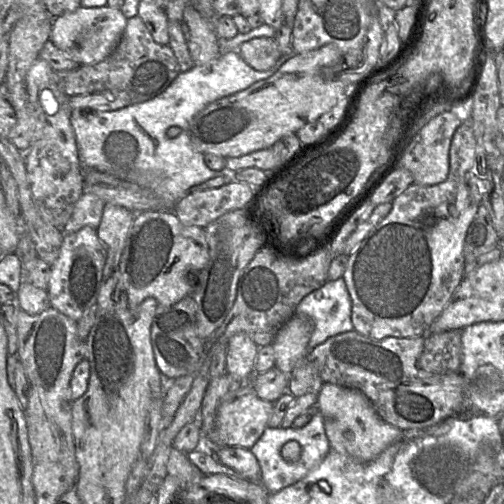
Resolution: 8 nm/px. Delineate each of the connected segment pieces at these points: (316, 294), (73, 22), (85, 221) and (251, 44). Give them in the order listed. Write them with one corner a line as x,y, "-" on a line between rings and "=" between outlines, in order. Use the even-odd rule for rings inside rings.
342,277
328,280
322,287
304,297
296,314
311,317
315,321
308,352
332,336
354,330
351,299
=
80,6
74,12
54,18
50,41
79,66
96,64
106,59
116,49
122,38
127,20
121,9
107,6
99,8
=
83,193
76,202
73,213
62,229
65,234
79,231
85,226
97,230
104,211
105,202
91,193
=
274,37
248,40
239,46
237,52
255,70
270,69
282,56

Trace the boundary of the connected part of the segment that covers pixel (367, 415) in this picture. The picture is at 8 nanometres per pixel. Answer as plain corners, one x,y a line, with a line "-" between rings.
324,383
318,394
317,405
324,418
331,449
349,458
362,462
372,461
402,437
403,430
385,422
370,400
357,389

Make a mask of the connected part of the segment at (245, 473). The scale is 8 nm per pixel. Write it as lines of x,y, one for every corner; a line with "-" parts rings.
226,445
219,448
214,456
221,464
235,470
244,479
261,483
261,468
250,450

